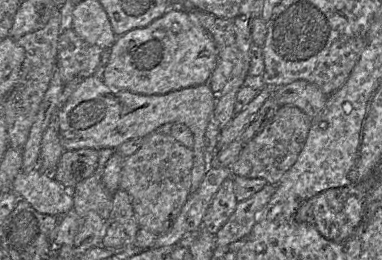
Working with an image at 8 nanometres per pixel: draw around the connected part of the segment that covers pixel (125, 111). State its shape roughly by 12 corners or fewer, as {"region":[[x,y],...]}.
{"region":[[82,80],[58,109],[64,150],[116,150],[166,123],[194,136],[190,193],[211,167],[208,84],[144,95]]}

